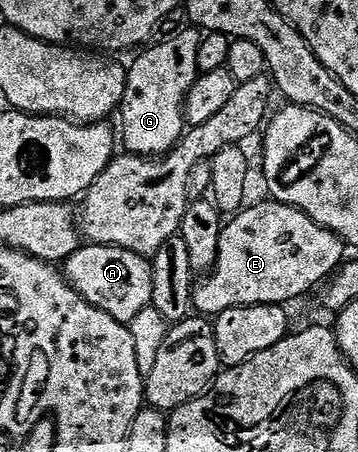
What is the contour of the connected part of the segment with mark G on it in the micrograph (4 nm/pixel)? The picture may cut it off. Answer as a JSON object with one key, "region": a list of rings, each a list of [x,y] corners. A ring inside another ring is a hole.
{"region":[[[197,31],[194,32],[178,32],[163,44],[151,43],[142,50],[147,52],[139,51],[134,65],[129,65],[126,73],[126,89],[120,105],[120,115],[122,114],[120,140],[121,143],[122,140],[126,143],[127,153],[157,158],[169,152],[182,139],[186,95],[190,93],[190,87],[200,75],[198,70],[200,36]]]}

